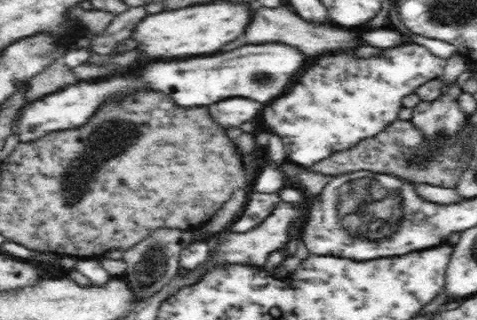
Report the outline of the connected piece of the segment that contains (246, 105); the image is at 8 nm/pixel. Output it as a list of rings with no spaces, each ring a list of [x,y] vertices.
[[[227,98],[209,106],[207,110],[216,126],[221,130],[231,130],[243,126],[245,122],[252,122],[263,107],[261,102],[255,102],[250,98]]]

